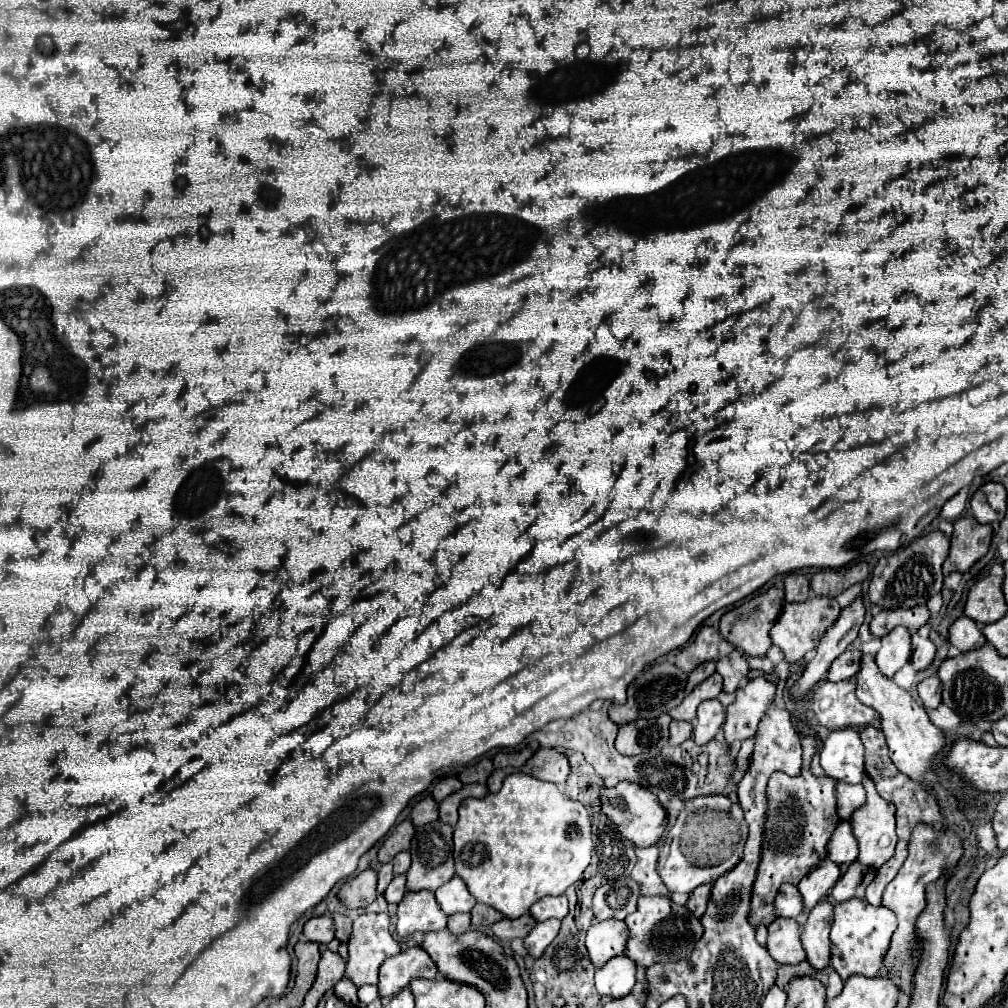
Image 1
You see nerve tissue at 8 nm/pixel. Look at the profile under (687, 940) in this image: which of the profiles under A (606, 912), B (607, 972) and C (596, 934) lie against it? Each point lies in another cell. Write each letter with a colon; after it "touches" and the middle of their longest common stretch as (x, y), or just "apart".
A: touches (635, 908)
B: touches (631, 959)
C: touches (627, 936)

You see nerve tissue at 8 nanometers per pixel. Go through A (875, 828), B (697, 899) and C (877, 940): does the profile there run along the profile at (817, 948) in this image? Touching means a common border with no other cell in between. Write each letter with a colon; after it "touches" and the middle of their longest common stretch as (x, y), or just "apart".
A: apart
B: apart
C: touches (829, 934)

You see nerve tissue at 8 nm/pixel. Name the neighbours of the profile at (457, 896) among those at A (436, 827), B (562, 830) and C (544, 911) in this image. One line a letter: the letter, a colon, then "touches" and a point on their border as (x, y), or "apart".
A: touches (444, 883)
B: touches (467, 887)
C: apart

